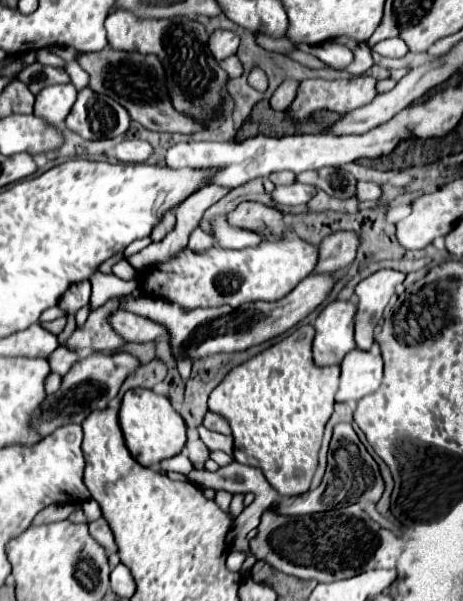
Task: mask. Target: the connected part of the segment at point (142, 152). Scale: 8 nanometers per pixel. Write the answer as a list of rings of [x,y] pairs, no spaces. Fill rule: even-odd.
[[[121,140],[115,146],[115,158],[119,162],[145,162],[153,148],[145,140]]]

